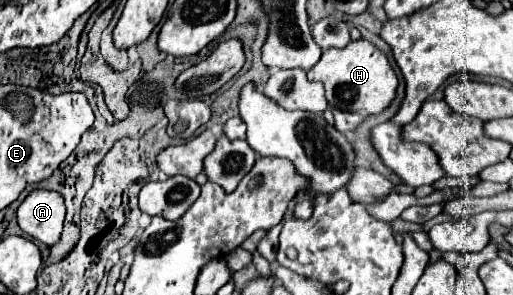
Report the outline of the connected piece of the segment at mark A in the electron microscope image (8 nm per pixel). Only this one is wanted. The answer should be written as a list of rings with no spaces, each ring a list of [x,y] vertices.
[[[32,191],[22,205],[18,207],[18,225],[20,229],[36,239],[52,247],[62,233],[64,223],[64,199],[56,191]]]

